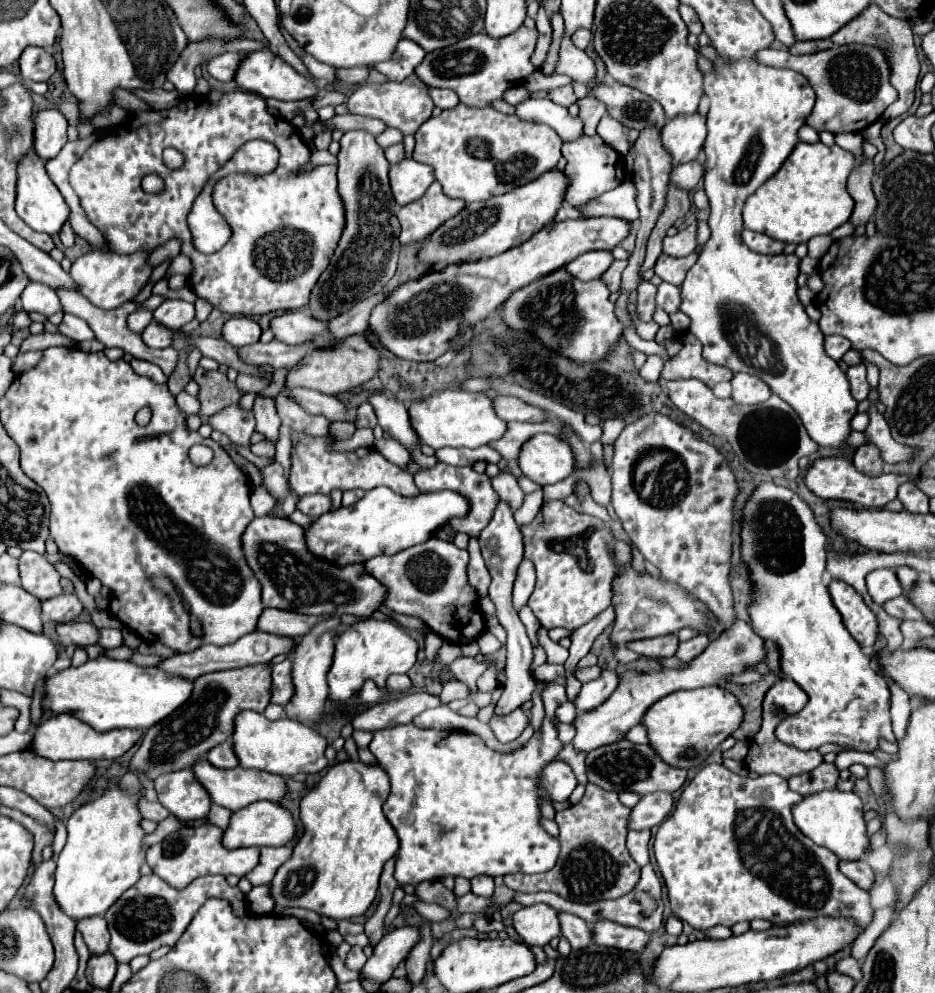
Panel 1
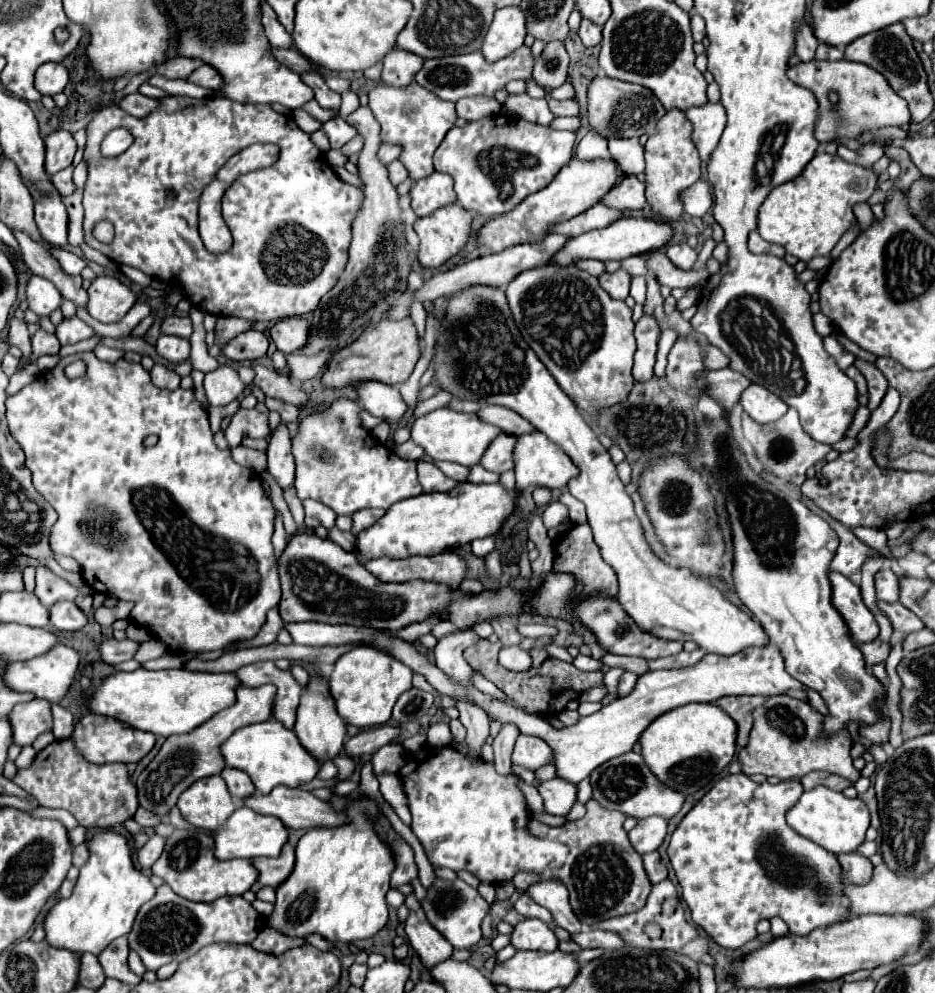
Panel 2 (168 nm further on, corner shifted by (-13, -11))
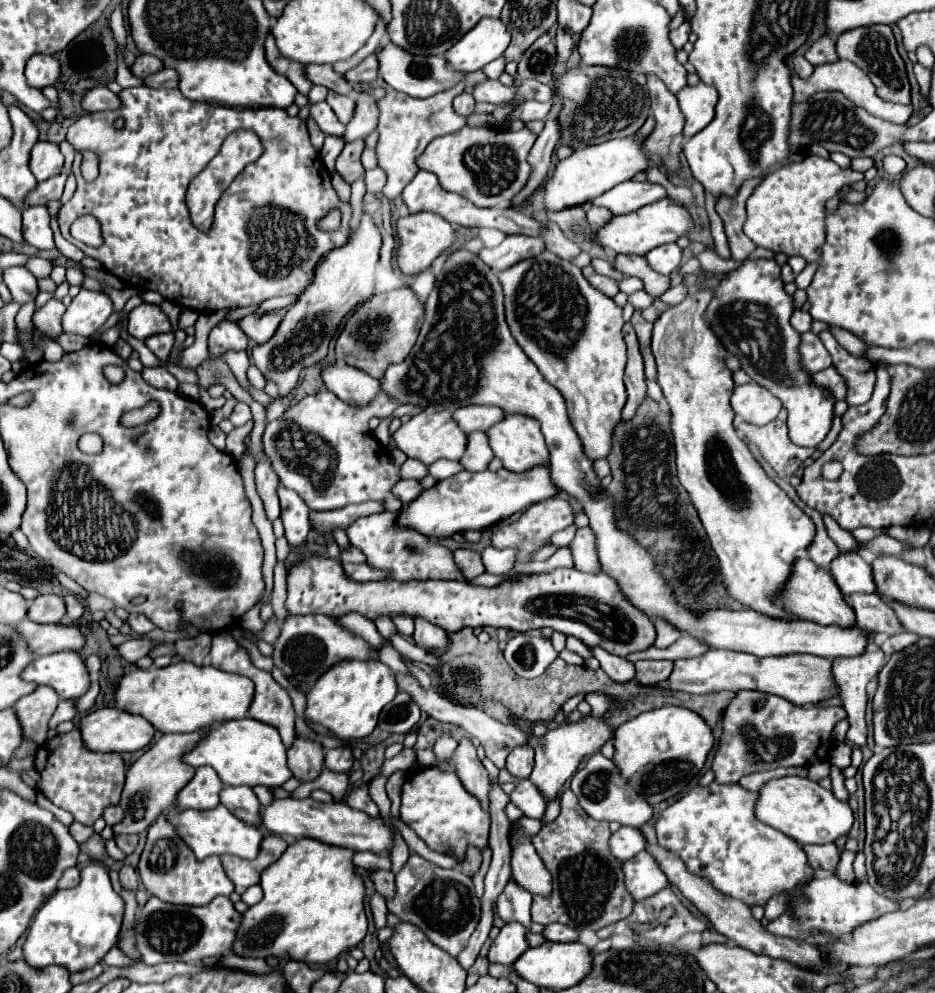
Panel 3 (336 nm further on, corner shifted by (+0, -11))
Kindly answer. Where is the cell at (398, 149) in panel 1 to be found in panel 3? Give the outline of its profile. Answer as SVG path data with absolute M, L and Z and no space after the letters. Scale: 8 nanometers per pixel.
M376 167L372 171L366 171L364 183L366 183L366 191L368 193L380 193L382 187L386 185L386 173L380 167Z

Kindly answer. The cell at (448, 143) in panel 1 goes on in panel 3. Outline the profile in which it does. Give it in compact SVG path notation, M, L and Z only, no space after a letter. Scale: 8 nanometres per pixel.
M464 127L456 133L432 141L428 149L416 159L416 165L424 171L432 171L444 189L468 197L474 205L510 205L512 197L530 177L532 169L526 161L526 155L534 141L536 135L528 129L508 131L504 127Z

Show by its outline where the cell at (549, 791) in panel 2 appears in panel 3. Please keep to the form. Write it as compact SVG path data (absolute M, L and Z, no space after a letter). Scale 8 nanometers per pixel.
M524 779L516 785L516 789L510 793L510 799L524 813L524 817L540 819L544 815L546 801L540 797L538 789L528 779Z

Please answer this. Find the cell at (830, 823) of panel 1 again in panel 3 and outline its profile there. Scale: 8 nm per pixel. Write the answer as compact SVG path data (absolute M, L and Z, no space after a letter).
M780 777L766 781L758 791L754 813L762 823L782 831L800 845L834 843L840 835L846 835L850 831L854 821L848 803L838 801L832 791L804 777Z

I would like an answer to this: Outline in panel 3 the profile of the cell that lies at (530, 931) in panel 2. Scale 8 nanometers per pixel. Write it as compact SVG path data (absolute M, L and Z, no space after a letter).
M506 923L500 929L500 935L492 943L488 951L488 961L490 963L502 963L502 965L512 965L524 951L528 949L526 945L526 929L520 923Z

